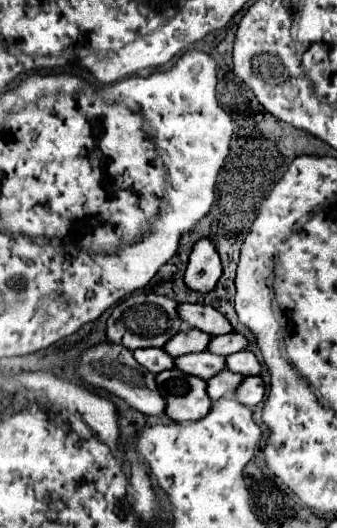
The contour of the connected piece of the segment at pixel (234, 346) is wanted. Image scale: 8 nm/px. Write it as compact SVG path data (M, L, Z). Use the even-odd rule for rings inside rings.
M222 334L222 336L210 336L210 350L212 354L220 354L220 356L226 356L226 354L234 354L234 352L240 352L244 350L248 344L248 340L240 334Z

